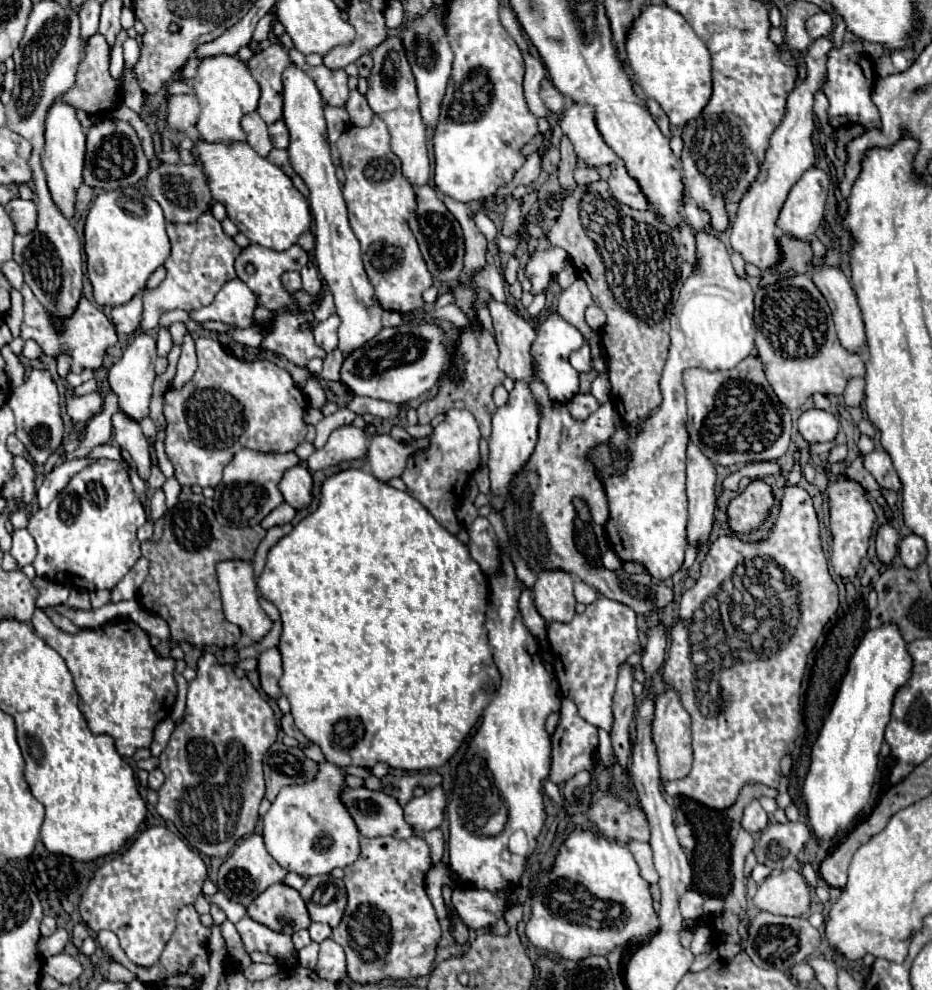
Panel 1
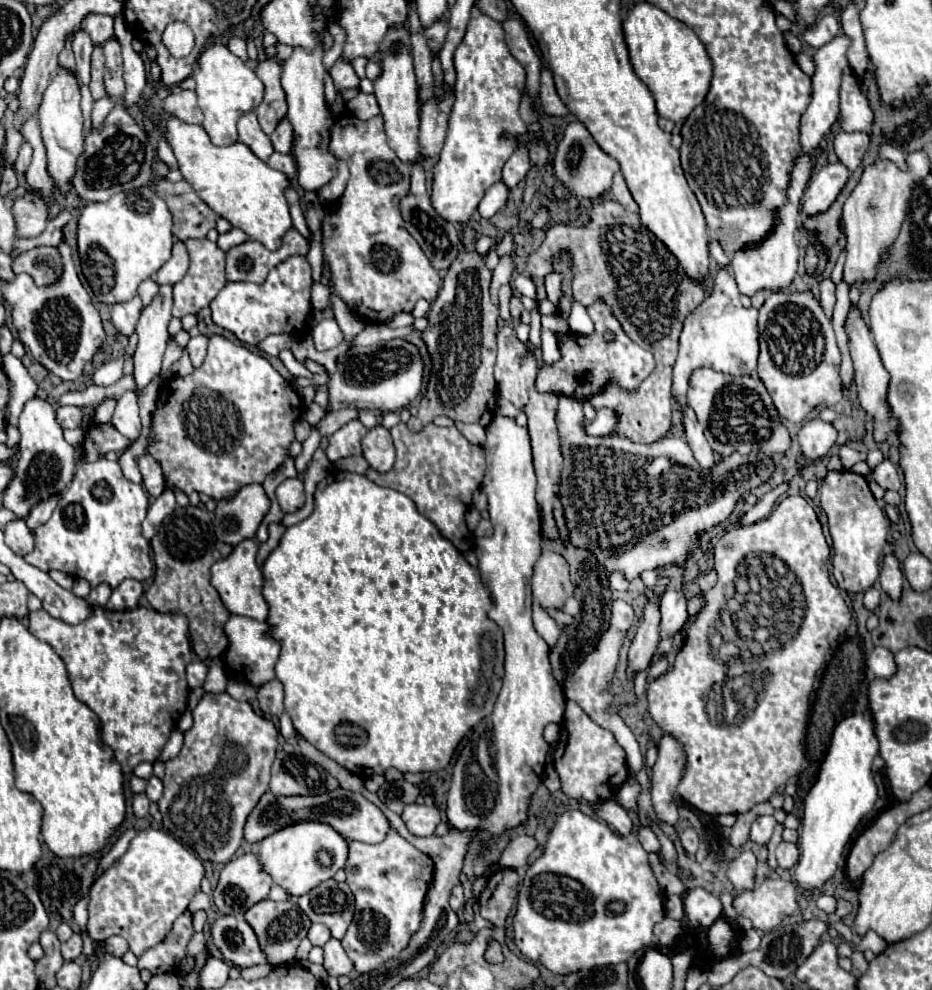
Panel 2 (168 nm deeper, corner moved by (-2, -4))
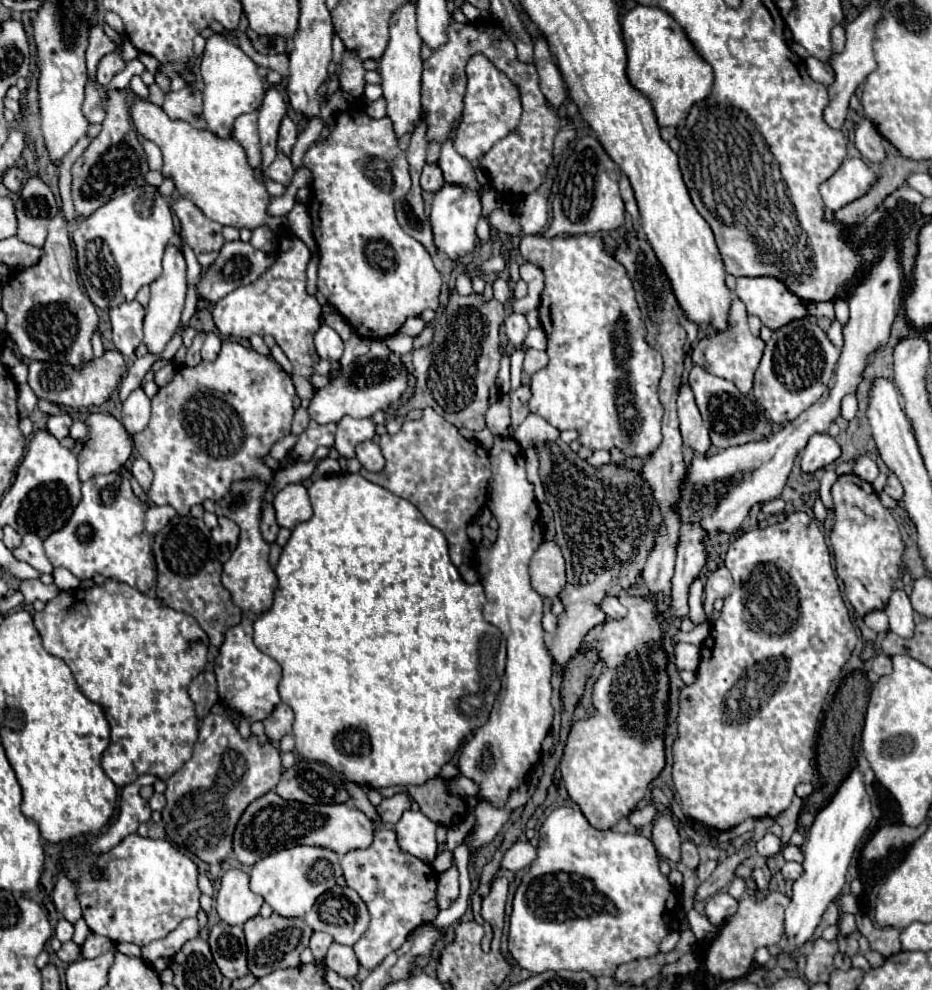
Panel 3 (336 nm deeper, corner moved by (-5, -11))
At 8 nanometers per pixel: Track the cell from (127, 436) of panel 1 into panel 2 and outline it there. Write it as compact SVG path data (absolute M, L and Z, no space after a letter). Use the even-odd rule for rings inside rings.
M129 390L119 398L115 414L109 424L115 426L123 436L137 440L137 436L141 432L141 420L139 420L139 404L137 404L135 392Z

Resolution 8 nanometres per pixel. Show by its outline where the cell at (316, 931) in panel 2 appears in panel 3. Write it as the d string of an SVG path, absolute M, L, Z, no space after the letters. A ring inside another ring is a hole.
M314 933L312 935L312 939L310 939L310 949L312 949L312 953L314 953L314 959L324 959L326 957L326 951L328 951L328 947L332 945L332 937L328 935L328 933Z

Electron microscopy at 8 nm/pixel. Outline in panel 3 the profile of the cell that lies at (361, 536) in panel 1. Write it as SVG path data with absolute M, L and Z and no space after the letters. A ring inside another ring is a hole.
M338 473L338 475L330 475L330 477L320 477L320 479L316 479L316 481L308 487L308 493L310 493L310 501L312 501L314 515L312 515L308 521L304 521L304 523L300 523L300 525L296 525L296 527L292 529L292 537L288 539L288 543L286 543L284 549L282 549L280 561L278 561L278 565L276 565L276 569L274 569L274 573L276 573L276 577L278 577L278 589L274 591L274 603L272 603L272 609L270 609L270 611L262 613L262 615L256 617L256 621L254 621L254 645L256 645L262 653L274 657L274 659L282 665L282 679L280 679L280 683L278 683L278 691L280 691L282 701L284 701L286 705L290 705L292 711L294 711L292 733L294 733L294 739L296 739L296 751L298 751L304 759L322 761L322 763L330 765L332 769L344 773L350 781L358 783L360 787L380 789L380 787L390 787L390 785L422 785L422 783L426 783L428 779L436 777L438 771L440 771L440 767L446 765L446 763L456 755L456 751L460 749L460 745L462 745L462 741L464 741L464 737L466 737L468 733L476 731L478 725L486 725L486 721L488 721L488 717L490 717L490 709L492 709L492 705L494 705L494 701L496 701L496 695L498 695L498 689L500 689L502 669L504 669L504 663L506 663L506 639L502 637L502 633L500 633L498 627L490 625L490 623L484 621L484 617L482 617L482 607L484 607L484 603L486 603L486 595L484 595L482 585L480 585L480 583L470 585L470 583L466 583L466 581L460 577L458 569L454 567L454 563L452 563L450 557L448 557L448 543L446 543L444 535L442 535L436 527L432 527L432 525L424 519L424 515L422 515L410 501L406 501L406 499L402 499L402 497L398 497L398 495L386 491L384 487L380 487L380 485L376 485L376 483L366 481L366 479L364 479L362 475L358 475L358 473Z

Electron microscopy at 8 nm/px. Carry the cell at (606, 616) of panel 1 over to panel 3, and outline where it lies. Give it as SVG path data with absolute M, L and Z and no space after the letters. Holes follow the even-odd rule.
M616 597L604 599L602 609L604 609L604 613L608 613L612 619L622 619L622 617L626 617L626 607L624 607Z

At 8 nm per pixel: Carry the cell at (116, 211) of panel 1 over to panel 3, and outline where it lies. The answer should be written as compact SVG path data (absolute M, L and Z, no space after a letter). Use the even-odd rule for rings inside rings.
M144 185L134 189L132 193L120 195L102 205L90 217L82 219L76 231L72 233L72 239L78 251L78 273L92 303L96 307L110 309L118 307L124 301L132 301L142 285L150 285L162 275L162 257L166 245L174 235L176 229L170 205L152 185ZM102 243L108 245L116 269L108 267L102 255ZM98 269L104 269L104 273L100 273ZM110 271L116 273L110 275Z

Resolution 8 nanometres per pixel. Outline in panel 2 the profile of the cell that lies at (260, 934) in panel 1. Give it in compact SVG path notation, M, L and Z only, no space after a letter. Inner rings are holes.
M219 916L211 924L211 942L217 946L223 960L237 968L249 968L265 962L255 932L241 918Z

